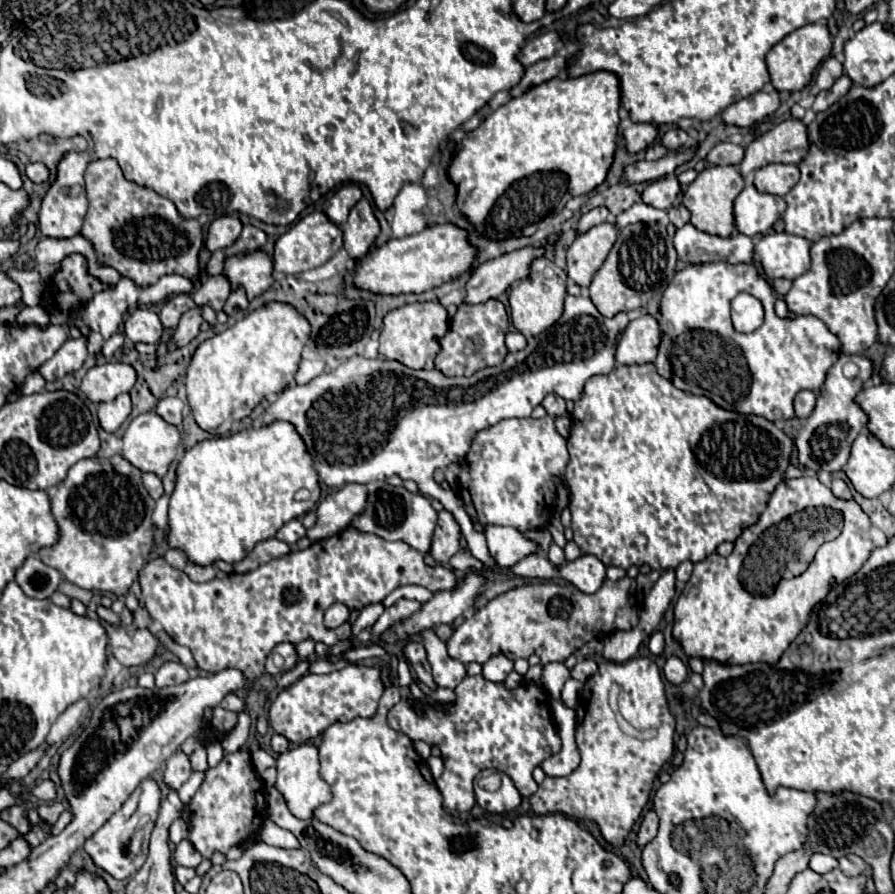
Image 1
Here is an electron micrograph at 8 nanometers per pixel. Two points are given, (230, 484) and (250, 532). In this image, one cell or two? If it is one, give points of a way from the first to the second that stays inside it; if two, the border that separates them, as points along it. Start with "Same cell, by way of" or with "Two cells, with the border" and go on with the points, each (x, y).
Same cell, by way of (246, 526)

